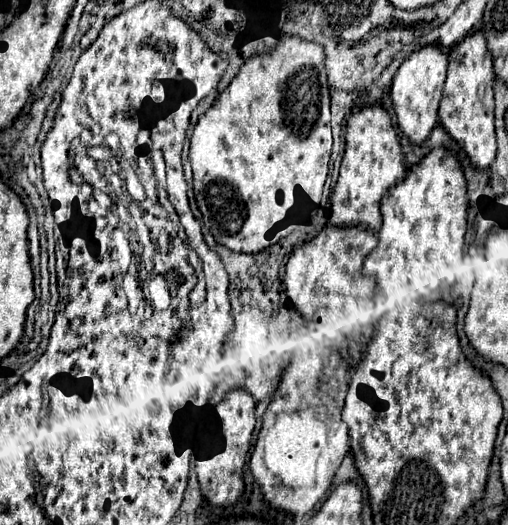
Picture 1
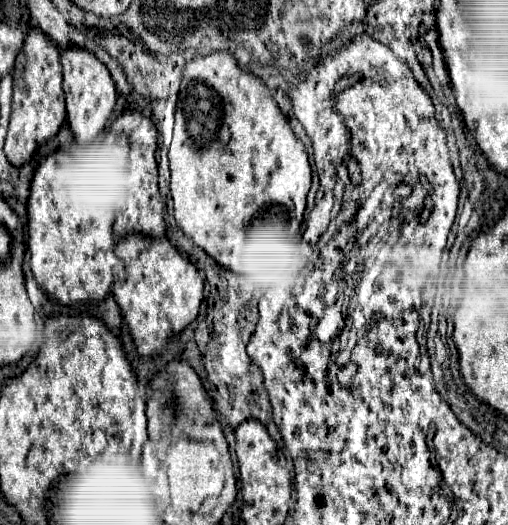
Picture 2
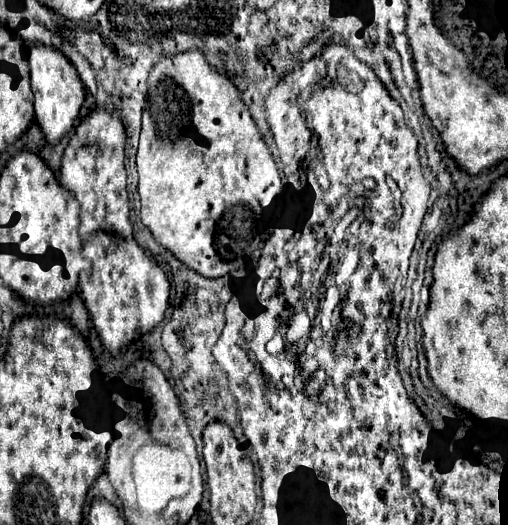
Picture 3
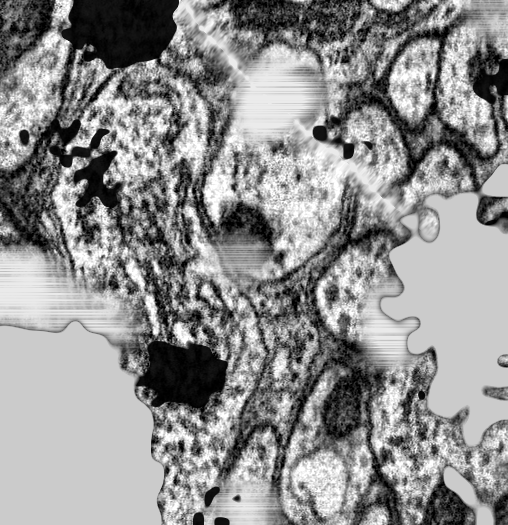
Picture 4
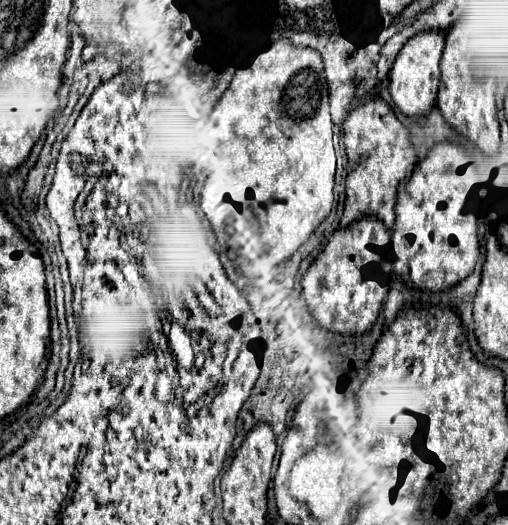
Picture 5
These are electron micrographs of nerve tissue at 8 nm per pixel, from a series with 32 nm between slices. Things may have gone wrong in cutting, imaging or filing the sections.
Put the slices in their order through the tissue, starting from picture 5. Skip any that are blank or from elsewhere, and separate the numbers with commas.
5, 4, 3, 2, 1

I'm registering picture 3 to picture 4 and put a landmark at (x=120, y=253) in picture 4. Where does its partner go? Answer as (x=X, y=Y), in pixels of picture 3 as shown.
(x=362, y=249)

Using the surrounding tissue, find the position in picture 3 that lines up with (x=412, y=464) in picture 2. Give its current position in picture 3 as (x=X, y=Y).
(x=379, y=466)

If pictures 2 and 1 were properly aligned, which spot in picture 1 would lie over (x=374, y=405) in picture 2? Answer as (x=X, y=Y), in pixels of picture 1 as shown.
(x=104, y=372)

